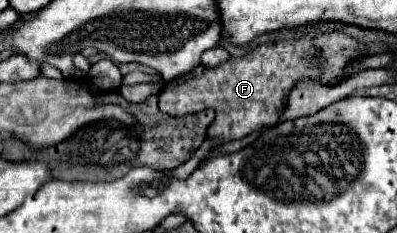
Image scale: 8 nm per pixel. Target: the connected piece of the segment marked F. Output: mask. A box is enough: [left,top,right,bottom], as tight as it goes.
[159,34,357,144]

